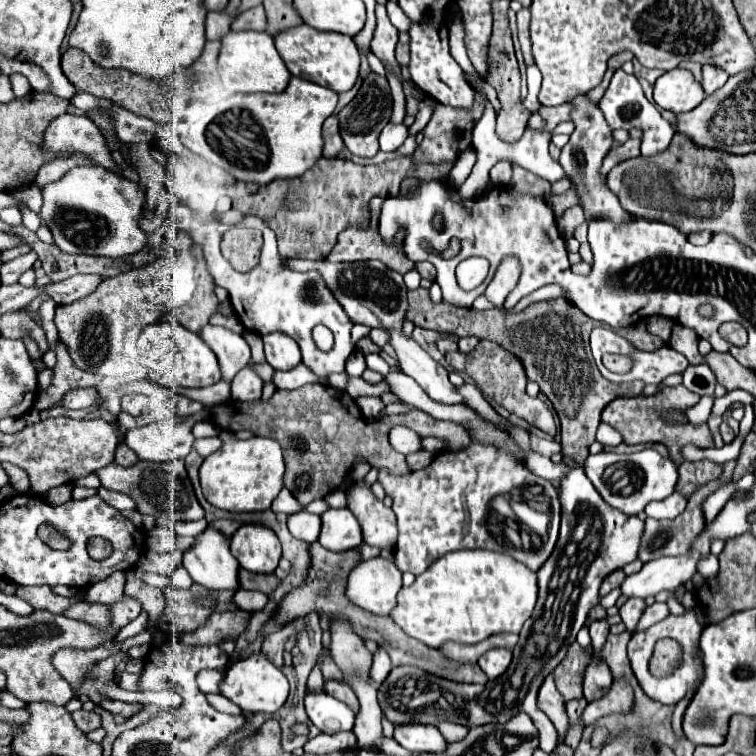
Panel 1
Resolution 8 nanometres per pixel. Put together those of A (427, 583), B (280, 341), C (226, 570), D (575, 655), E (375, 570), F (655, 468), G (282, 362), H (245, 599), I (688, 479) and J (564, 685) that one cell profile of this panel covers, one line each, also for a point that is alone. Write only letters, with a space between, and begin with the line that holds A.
A
B G
C
D J
E
F
H
I

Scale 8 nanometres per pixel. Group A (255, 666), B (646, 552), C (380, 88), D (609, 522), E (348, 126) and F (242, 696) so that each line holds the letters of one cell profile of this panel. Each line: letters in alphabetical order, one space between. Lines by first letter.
A F
B
C E
D

